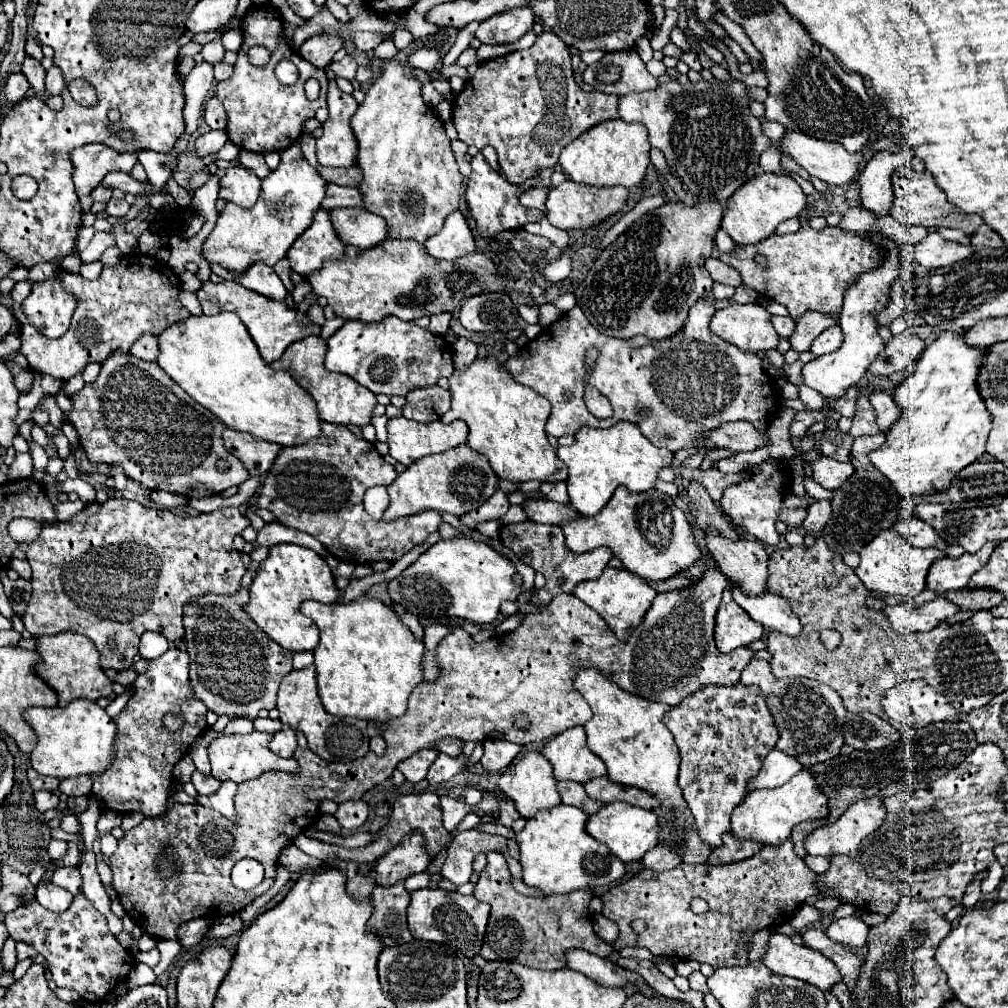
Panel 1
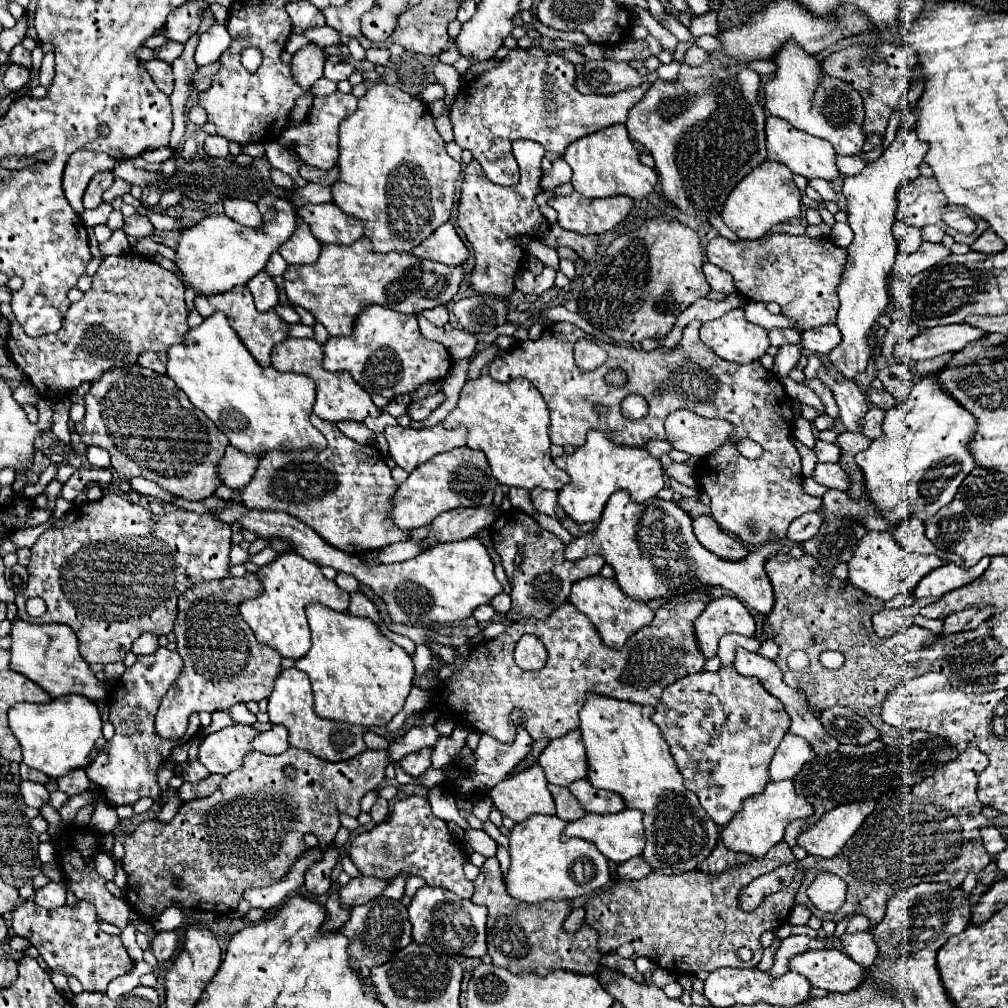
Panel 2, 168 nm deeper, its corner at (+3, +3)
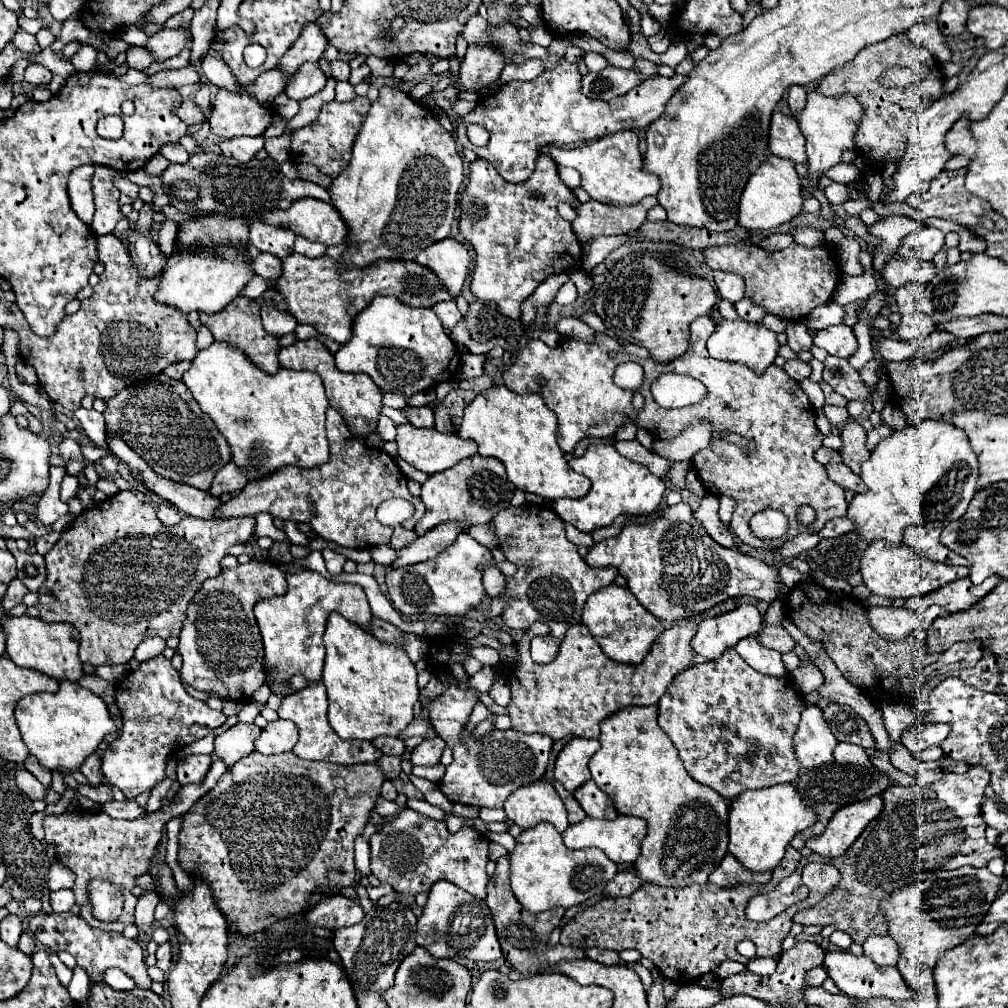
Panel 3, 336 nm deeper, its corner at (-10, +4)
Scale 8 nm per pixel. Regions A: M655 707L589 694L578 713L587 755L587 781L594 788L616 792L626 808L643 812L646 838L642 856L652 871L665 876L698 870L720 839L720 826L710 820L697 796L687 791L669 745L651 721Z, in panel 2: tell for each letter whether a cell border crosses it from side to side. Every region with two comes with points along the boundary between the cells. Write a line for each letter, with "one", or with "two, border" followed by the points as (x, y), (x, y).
A: one

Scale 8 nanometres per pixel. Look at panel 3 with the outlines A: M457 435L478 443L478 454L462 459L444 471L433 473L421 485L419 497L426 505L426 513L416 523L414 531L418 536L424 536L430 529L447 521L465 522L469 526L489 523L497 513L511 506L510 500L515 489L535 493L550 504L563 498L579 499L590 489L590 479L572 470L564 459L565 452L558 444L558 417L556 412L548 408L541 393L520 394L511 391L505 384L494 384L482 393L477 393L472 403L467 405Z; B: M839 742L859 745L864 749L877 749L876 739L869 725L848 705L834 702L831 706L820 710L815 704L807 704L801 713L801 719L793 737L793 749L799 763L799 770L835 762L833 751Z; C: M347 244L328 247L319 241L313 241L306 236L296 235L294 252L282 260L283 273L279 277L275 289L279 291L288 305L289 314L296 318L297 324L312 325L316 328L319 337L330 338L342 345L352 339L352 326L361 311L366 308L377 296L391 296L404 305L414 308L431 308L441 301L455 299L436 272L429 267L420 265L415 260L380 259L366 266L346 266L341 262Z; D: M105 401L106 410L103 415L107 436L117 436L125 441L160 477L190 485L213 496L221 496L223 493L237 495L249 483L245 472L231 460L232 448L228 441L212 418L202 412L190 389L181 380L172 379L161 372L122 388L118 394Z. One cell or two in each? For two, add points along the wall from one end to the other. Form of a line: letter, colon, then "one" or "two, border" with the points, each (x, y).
A: two, border (478, 454), (497, 458), (502, 463), (507, 478), (517, 488)
B: two, border (823, 710), (823, 718), (829, 725), (832, 734), (839, 741)
C: two, border (328, 247), (323, 254), (316, 258), (310, 258), (294, 252)
D: two, border (231, 460), (226, 462), (217, 471), (209, 486), (209, 491)

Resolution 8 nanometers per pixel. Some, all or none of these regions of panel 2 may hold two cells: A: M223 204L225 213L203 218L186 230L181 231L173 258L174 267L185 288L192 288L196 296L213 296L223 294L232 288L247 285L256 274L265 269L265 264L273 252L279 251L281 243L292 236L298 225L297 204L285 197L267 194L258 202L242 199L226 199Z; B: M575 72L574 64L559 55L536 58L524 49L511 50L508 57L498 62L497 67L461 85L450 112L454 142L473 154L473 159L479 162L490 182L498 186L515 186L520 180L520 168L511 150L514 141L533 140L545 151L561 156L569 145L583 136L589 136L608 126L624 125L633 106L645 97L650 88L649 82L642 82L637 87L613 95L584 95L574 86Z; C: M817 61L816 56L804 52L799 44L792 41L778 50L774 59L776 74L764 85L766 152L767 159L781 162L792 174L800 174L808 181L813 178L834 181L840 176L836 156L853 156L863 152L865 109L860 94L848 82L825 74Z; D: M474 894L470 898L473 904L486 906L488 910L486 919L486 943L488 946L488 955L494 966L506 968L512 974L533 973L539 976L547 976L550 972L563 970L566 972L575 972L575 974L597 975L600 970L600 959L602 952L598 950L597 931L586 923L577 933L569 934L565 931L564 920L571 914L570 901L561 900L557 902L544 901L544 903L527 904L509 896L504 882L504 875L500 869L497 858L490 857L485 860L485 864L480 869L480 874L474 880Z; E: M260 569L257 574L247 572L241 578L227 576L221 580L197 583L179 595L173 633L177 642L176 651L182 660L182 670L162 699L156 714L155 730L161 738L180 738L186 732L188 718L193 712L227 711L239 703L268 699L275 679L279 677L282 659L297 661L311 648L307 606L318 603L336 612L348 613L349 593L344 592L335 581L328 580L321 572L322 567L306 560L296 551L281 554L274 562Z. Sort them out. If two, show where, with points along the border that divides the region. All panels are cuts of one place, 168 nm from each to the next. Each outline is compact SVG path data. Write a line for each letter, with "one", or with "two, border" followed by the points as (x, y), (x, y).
A: two, border (256, 203), (255, 205), (263, 220), (260, 227), (253, 228), (241, 225), (223, 213)
B: one
C: two, border (767, 114), (781, 117), (793, 127), (824, 139), (838, 154)
D: one
E: two, border (257, 574), (262, 590), (254, 597), (245, 598), (238, 610), (254, 637), (282, 658)

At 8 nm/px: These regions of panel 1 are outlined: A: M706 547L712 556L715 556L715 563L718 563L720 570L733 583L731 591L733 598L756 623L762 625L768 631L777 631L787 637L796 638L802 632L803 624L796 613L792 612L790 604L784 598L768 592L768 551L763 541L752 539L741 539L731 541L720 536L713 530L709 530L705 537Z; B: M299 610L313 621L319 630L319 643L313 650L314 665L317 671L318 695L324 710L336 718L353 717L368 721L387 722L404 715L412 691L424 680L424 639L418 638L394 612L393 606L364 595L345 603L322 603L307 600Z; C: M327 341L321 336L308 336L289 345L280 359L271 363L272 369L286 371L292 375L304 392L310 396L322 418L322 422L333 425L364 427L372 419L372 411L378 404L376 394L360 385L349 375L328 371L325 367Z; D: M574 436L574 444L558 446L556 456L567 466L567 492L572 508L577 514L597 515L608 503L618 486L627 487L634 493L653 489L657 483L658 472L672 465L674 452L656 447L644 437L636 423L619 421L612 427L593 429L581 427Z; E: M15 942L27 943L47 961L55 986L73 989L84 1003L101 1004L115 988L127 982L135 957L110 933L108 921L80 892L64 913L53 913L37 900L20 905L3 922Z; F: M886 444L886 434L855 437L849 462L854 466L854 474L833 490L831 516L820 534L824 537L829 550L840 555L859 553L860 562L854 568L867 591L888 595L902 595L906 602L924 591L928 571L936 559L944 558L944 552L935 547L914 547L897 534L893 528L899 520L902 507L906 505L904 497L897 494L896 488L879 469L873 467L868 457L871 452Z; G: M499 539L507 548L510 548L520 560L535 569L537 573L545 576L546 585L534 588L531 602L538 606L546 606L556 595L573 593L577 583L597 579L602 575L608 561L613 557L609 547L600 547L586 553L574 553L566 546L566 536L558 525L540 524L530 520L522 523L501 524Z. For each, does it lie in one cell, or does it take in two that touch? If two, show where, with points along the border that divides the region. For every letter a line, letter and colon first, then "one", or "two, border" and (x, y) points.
A: two, border (733, 586), (737, 586), (747, 596), (755, 596), (767, 592)
B: one
C: one
D: one
E: one
F: two, border (892, 528), (881, 530), (859, 552)
G: one

